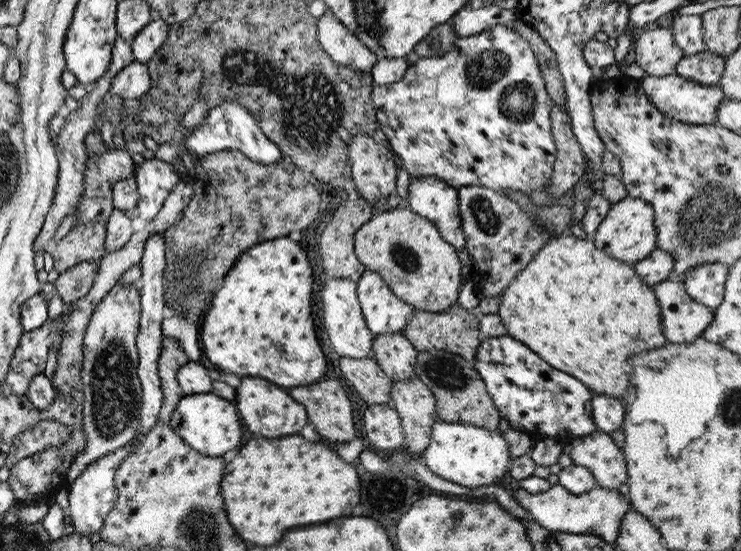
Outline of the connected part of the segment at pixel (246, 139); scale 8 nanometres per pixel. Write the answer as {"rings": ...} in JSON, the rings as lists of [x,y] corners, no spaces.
{"rings":[[[223,100],[219,106],[209,110],[206,120],[184,138],[183,145],[188,152],[194,152],[198,156],[220,150],[238,150],[249,160],[265,166],[282,161],[283,156],[277,146],[261,132],[247,110],[231,100]]]}

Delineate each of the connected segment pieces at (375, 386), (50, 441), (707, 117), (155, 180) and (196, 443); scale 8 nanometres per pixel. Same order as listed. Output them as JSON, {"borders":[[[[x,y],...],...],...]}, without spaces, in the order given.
{"borders":[[[[339,357],[339,372],[341,379],[353,386],[353,390],[369,404],[390,404],[390,388],[392,380],[379,368],[379,365],[372,358],[352,359]]],[[[40,420],[31,428],[23,430],[12,439],[12,444],[6,452],[3,465],[8,469],[17,461],[33,457],[43,449],[55,448],[66,443],[70,436],[71,426],[65,426],[54,420]]],[[[676,73],[665,77],[646,75],[641,78],[639,86],[655,109],[673,120],[687,124],[716,124],[717,108],[725,97],[718,85],[703,86],[691,83],[677,76]]],[[[153,156],[135,167],[138,201],[133,212],[134,216],[148,223],[155,218],[171,189],[178,184],[179,176],[171,163],[165,163]]],[[[213,394],[184,395],[177,401],[168,425],[199,454],[219,457],[241,442],[241,424],[233,404]]]]}

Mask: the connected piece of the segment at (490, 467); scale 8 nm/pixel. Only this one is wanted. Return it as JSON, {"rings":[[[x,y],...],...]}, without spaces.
{"rings":[[[439,419],[431,425],[429,444],[419,454],[418,459],[435,476],[465,488],[491,484],[499,486],[503,474],[505,471],[509,472],[511,464],[507,443],[497,430]]]}

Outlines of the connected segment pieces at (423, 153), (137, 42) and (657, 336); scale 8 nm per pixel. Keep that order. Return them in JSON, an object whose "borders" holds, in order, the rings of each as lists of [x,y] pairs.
{"borders":[[[[495,25],[477,35],[458,38],[453,41],[451,50],[447,50],[439,58],[419,57],[414,64],[405,70],[401,80],[386,85],[373,84],[370,95],[378,127],[388,140],[386,144],[395,154],[399,166],[403,166],[411,179],[415,177],[435,177],[435,179],[439,179],[439,181],[443,181],[455,189],[464,186],[479,186],[488,188],[493,192],[503,193],[514,190],[524,195],[528,194],[530,190],[545,190],[544,186],[551,179],[556,146],[550,133],[550,109],[552,108],[550,98],[547,96],[544,82],[540,76],[537,59],[535,59],[528,42],[519,36],[510,25]]],[[[161,19],[149,21],[130,43],[134,62],[147,64],[167,39],[168,24]]],[[[561,232],[554,234],[549,240],[546,240],[542,248],[539,249],[536,255],[514,276],[514,279],[502,289],[499,295],[500,303],[496,314],[499,316],[503,328],[507,331],[507,335],[518,340],[521,344],[526,345],[527,348],[531,349],[531,352],[534,352],[553,368],[559,369],[561,372],[566,372],[569,376],[574,376],[581,384],[584,384],[591,393],[609,395],[610,397],[618,399],[623,398],[628,388],[628,374],[631,369],[627,364],[627,360],[634,354],[637,354],[637,352],[651,350],[651,348],[659,348],[667,343],[661,330],[659,307],[654,292],[650,285],[645,284],[635,274],[633,265],[607,256],[607,254],[594,245],[592,240],[577,238],[572,233],[565,234]]]]}

